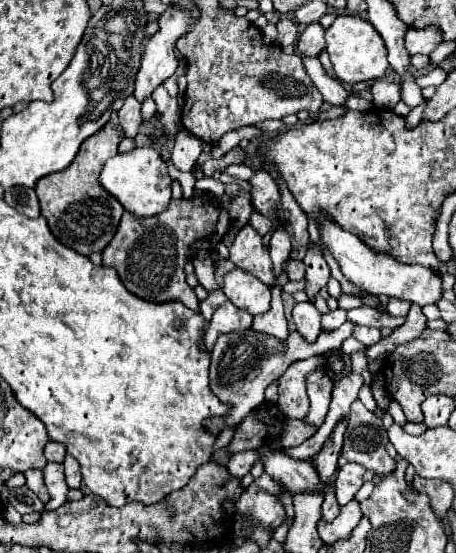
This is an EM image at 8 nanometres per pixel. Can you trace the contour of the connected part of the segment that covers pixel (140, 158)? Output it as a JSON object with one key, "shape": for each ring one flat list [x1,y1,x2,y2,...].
{"shape":[[135,147,129,153,117,153,115,157,111,157,99,173,99,183,123,205,125,211,133,213,135,217,159,215,171,201,171,177,167,173,167,165,151,147]]}

